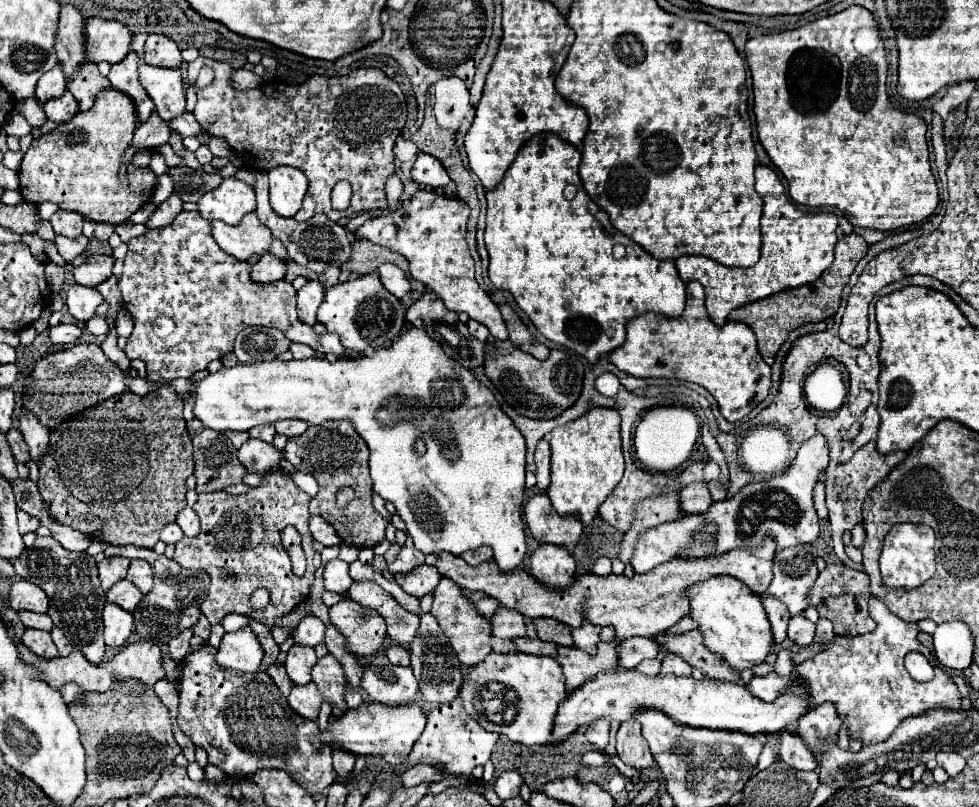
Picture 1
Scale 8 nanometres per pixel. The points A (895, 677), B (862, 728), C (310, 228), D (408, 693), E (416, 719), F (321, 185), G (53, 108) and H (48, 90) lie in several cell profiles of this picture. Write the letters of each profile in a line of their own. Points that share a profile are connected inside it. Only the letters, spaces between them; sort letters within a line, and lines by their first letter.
A B
C
D
E
F
G
H

